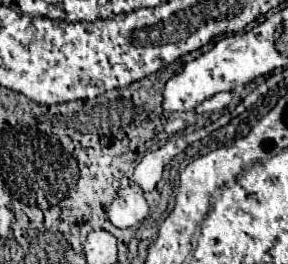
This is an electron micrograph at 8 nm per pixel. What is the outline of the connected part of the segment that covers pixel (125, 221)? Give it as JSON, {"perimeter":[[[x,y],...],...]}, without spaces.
{"perimeter":[[[132,186],[122,188],[118,192],[118,198],[112,202],[112,206],[108,210],[110,222],[122,230],[142,222],[146,218],[146,214],[148,214],[148,204],[146,204],[144,196]]]}

